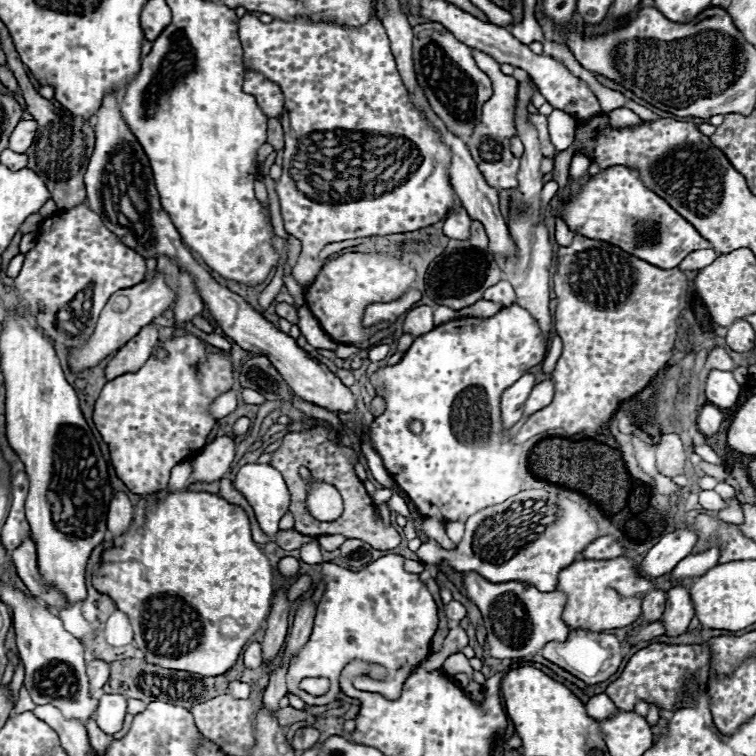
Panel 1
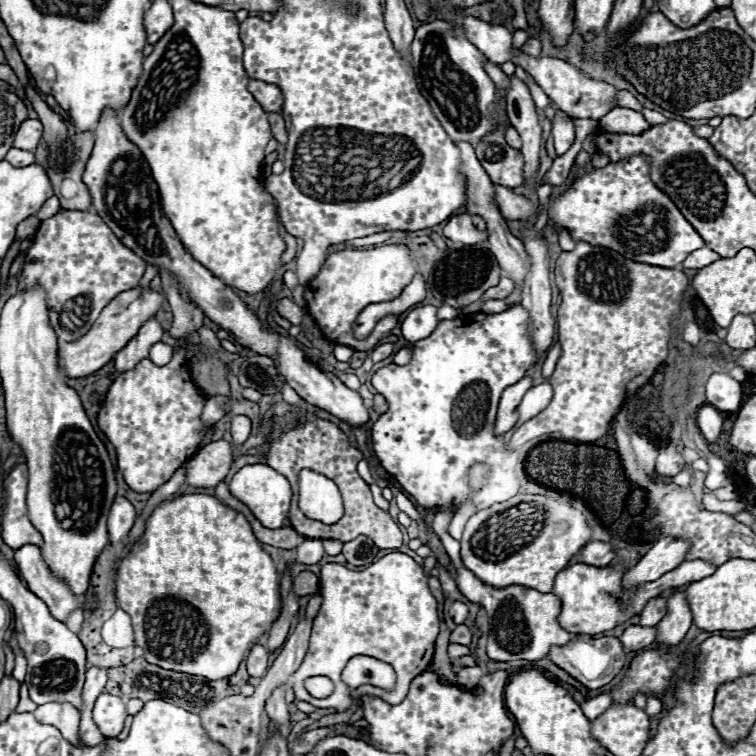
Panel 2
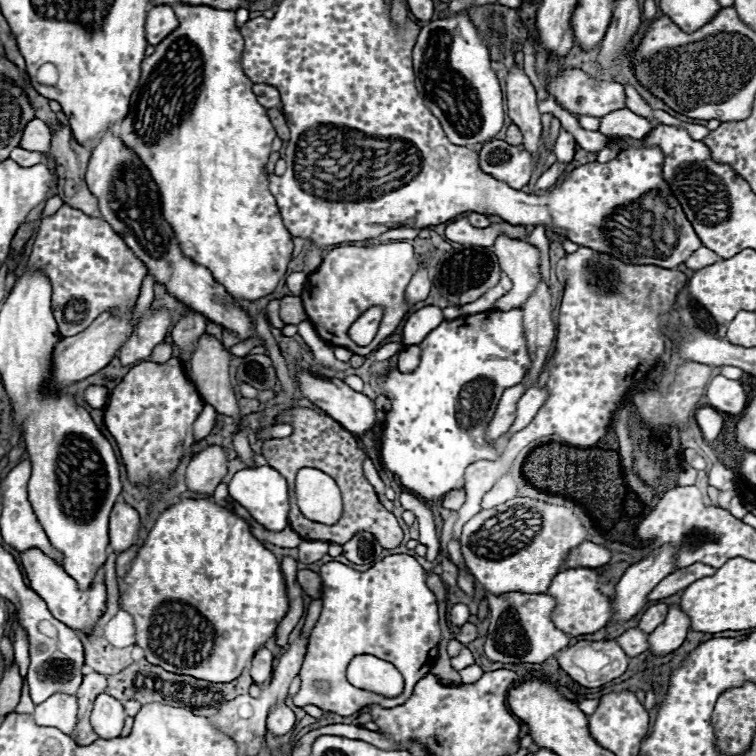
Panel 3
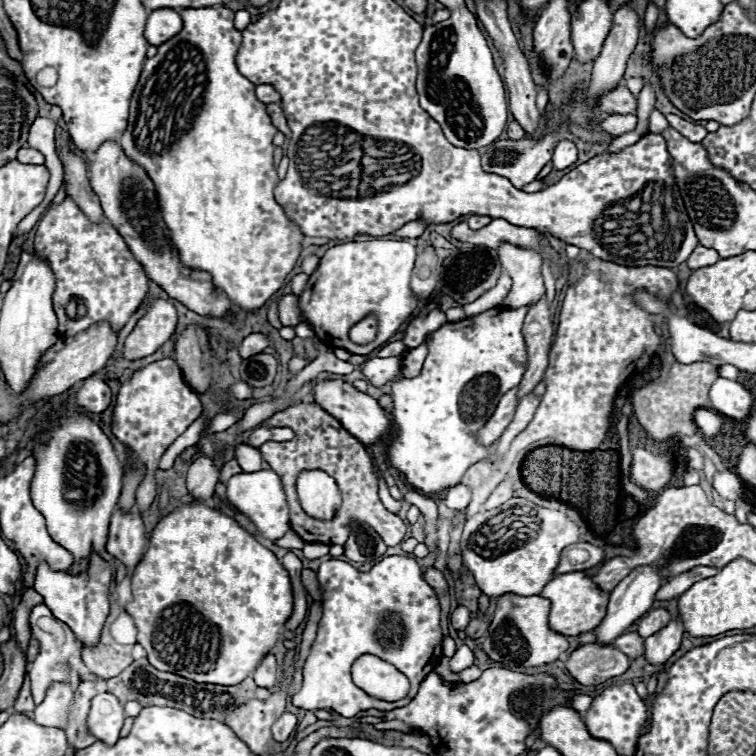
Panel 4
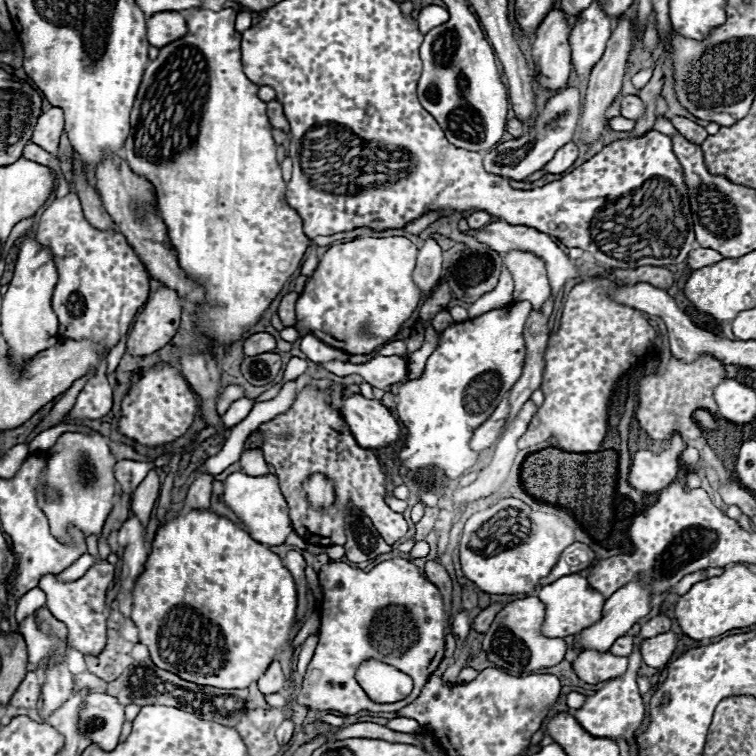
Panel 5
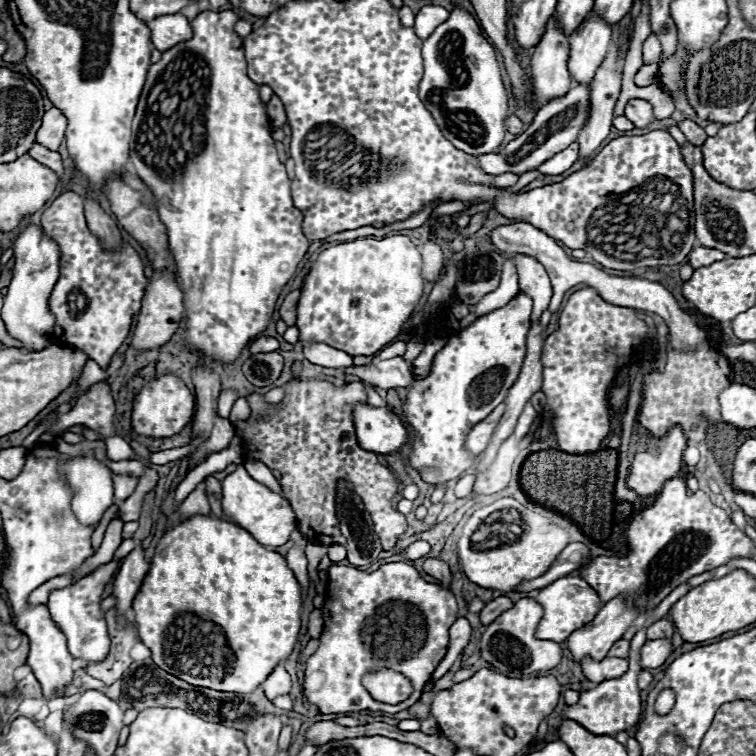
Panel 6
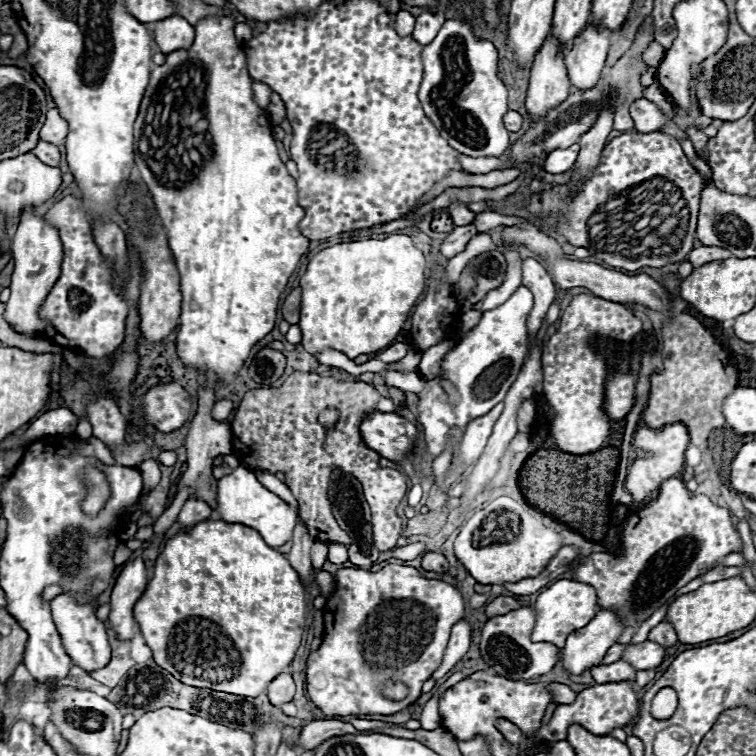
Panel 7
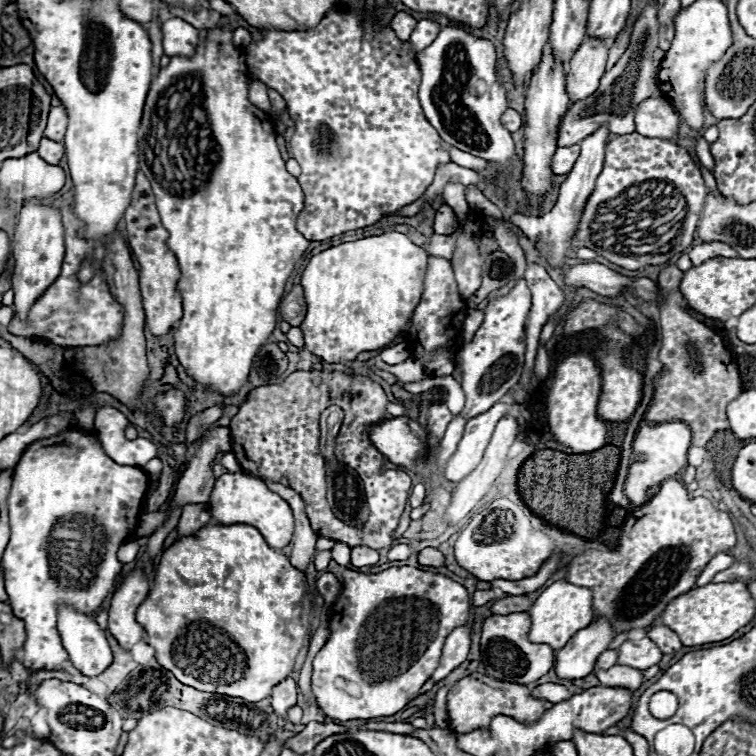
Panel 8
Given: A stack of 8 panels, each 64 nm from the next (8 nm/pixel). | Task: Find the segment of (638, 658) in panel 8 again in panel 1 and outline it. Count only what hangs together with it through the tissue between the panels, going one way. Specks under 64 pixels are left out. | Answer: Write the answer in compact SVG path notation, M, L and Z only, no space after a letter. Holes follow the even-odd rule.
M674 586L666 594L666 610L660 618L660 622L666 628L668 638L678 638L688 630L690 620L694 618L694 606L688 594L688 588Z

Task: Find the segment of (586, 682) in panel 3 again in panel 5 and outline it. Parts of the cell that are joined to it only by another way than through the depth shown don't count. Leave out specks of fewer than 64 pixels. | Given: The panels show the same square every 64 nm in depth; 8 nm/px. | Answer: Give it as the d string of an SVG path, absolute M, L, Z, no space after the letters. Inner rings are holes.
M584 650L574 662L574 672L580 680L588 684L600 684L610 678L618 678L626 672L628 658L626 656L610 656L610 652L598 654L594 650Z

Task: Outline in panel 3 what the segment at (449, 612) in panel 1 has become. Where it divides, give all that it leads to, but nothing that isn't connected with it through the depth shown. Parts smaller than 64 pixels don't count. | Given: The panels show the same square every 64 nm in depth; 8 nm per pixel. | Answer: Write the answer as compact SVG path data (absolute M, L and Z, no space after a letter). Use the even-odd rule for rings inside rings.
M456 604L452 610L450 610L450 622L454 626L464 626L470 618L470 612L468 612L468 606L466 604Z

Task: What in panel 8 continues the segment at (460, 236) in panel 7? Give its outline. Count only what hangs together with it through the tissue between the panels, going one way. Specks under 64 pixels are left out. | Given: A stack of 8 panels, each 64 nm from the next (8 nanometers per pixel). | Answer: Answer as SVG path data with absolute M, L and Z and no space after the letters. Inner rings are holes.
M458 232L456 234L452 234L452 236L440 236L440 234L432 234L428 240L426 240L426 244L424 244L424 248L426 248L426 252L430 254L430 256L442 256L442 258L452 258L452 250L454 250L454 240L456 240L456 236L458 236Z

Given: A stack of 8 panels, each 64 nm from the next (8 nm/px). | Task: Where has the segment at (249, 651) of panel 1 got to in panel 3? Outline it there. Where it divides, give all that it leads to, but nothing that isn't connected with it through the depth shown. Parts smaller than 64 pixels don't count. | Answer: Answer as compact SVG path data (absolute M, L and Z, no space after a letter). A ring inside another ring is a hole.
M266 648L258 650L258 654L254 656L252 666L250 666L250 674L252 674L256 684L270 682L270 678L272 678L272 662L274 662L274 656L272 656L270 650L266 650Z

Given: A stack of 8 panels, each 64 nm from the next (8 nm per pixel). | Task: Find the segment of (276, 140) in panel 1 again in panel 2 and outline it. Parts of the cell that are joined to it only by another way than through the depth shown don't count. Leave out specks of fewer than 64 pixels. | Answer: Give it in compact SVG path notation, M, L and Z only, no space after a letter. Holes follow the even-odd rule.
M270 112L270 114L268 114L268 120L270 120L270 128L272 128L274 138L276 138L280 144L286 144L286 140L288 140L288 132L286 132L282 114L278 114L278 112Z

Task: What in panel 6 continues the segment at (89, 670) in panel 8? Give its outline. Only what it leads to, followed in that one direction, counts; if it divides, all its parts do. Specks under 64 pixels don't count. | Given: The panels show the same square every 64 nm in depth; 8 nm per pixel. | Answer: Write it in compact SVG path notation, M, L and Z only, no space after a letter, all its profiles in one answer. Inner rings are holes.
M111 561L110 564L100 566L92 574L84 576L80 582L66 586L62 590L54 590L48 600L48 608L52 614L52 620L58 624L58 628L64 632L68 640L68 650L74 658L84 660L84 664L94 664L102 662L108 652L110 652L110 638L106 632L106 620L104 614L100 612L100 600L102 600L102 590L112 578L112 574L117 571L118 562Z

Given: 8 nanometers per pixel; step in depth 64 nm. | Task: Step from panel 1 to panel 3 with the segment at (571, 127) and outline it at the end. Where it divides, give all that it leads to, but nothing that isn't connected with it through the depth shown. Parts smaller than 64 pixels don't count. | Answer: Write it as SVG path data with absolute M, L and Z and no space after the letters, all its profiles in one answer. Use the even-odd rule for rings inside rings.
M560 130L558 138L556 138L556 144L554 144L556 160L562 162L562 164L572 162L574 160L574 146L576 146L576 140L566 130Z

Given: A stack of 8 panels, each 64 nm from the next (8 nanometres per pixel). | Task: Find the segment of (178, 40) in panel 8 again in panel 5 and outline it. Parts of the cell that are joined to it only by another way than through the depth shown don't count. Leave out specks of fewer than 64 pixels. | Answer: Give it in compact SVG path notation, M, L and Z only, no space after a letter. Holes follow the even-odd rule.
M158 12L148 18L148 42L156 48L164 48L166 44L180 40L188 34L186 18L180 12Z

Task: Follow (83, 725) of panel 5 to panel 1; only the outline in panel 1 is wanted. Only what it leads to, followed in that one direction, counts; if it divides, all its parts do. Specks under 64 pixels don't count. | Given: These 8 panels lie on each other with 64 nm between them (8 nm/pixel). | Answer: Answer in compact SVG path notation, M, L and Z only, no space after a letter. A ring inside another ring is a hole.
M102 694L98 698L98 708L94 712L94 720L106 734L116 734L122 728L126 716L126 698L120 694Z

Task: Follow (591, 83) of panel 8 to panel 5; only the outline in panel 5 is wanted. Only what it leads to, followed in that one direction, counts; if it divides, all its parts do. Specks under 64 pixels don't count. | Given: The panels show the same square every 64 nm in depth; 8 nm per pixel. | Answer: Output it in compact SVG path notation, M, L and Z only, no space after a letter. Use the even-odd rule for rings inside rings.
M598 2L586 8L572 32L570 32L570 46L572 46L572 70L580 76L588 76L594 64L602 58L606 50L606 42L612 32L612 20L604 14Z

